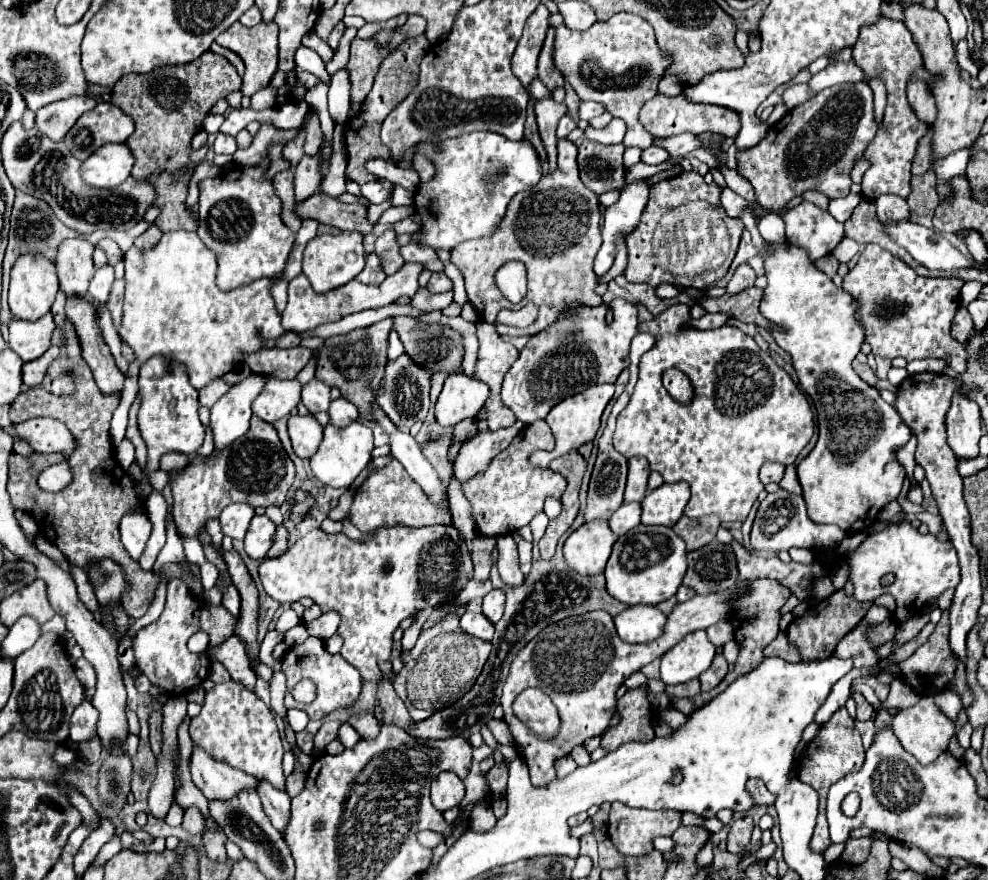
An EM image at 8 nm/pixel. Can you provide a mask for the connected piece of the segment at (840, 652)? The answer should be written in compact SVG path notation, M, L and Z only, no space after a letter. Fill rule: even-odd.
M863 620L857 624L835 648L833 656L837 658L853 658L855 668L865 668L865 666L875 666L879 662L879 656L873 648L873 644L867 640L865 630L869 630L873 624Z

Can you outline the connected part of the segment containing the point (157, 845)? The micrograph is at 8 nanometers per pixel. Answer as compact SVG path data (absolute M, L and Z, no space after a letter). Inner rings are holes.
M155 838L151 844L137 844L131 850L135 850L135 852L161 852L161 850L165 850L165 840Z

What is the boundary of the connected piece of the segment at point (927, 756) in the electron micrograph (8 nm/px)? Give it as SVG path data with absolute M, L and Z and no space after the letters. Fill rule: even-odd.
M921 696L921 700L915 706L901 710L893 718L893 734L897 736L901 746L909 754L913 754L921 764L931 764L941 752L947 750L949 740L955 734L955 724L941 710L937 710L931 696Z

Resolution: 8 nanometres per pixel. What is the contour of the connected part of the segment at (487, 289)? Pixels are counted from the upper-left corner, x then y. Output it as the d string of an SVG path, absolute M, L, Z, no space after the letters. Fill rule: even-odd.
M559 140L557 168L549 178L537 182L533 188L519 192L507 206L507 214L489 238L477 238L461 242L451 250L451 262L461 270L467 286L467 296L473 302L481 320L497 326L501 336L533 336L551 326L575 306L599 306L601 296L593 290L597 276L593 274L593 258L601 246L599 230L599 200L581 182L577 170L577 146L567 140ZM519 260L527 268L527 294L519 304L509 302L495 284L495 272L511 262ZM525 302L539 306L539 318L525 330L497 324L497 312L503 308L519 310Z

